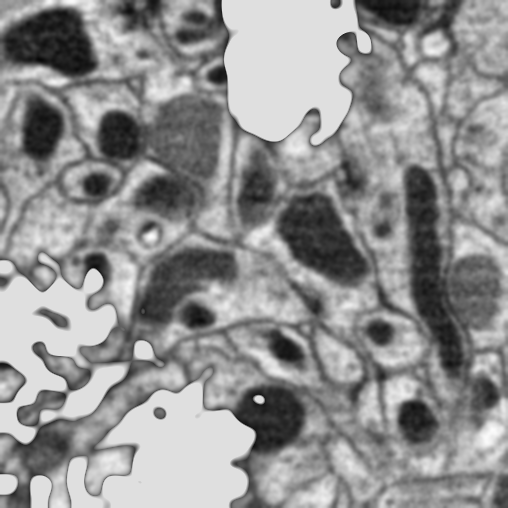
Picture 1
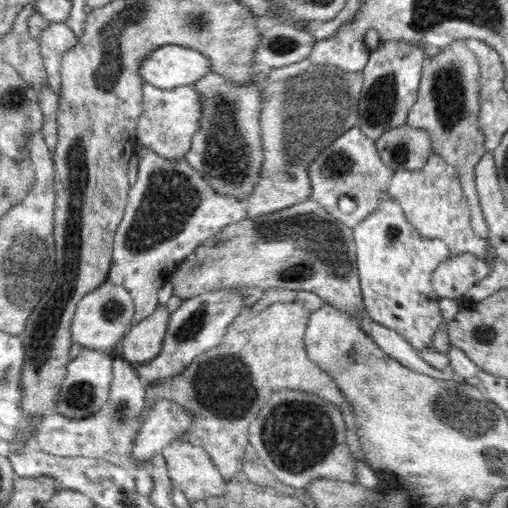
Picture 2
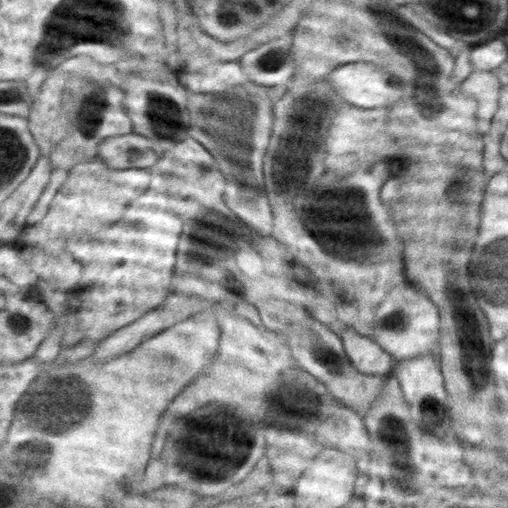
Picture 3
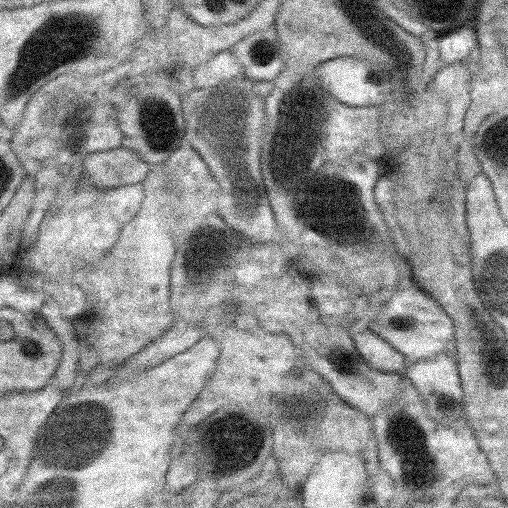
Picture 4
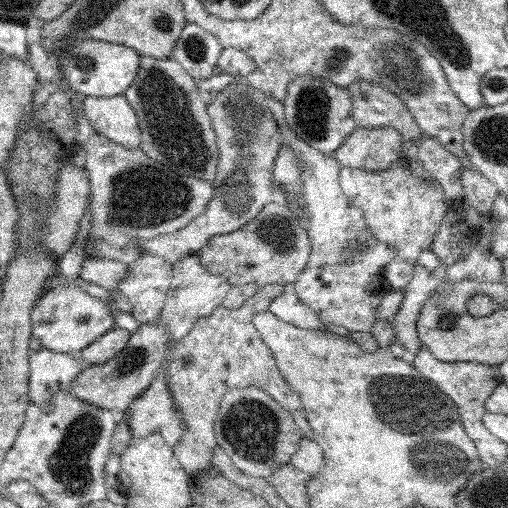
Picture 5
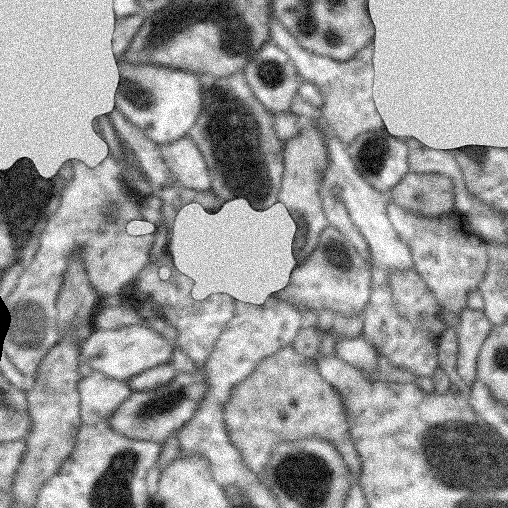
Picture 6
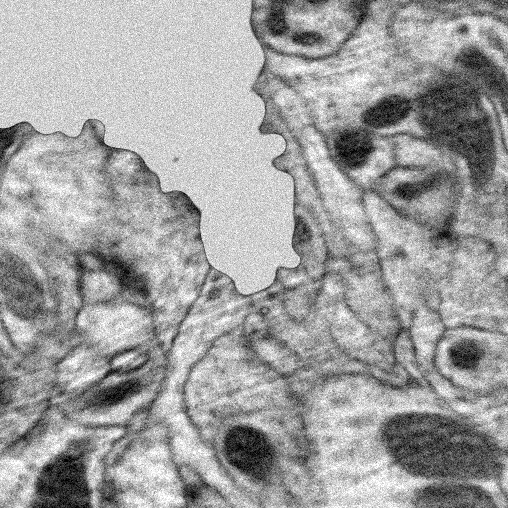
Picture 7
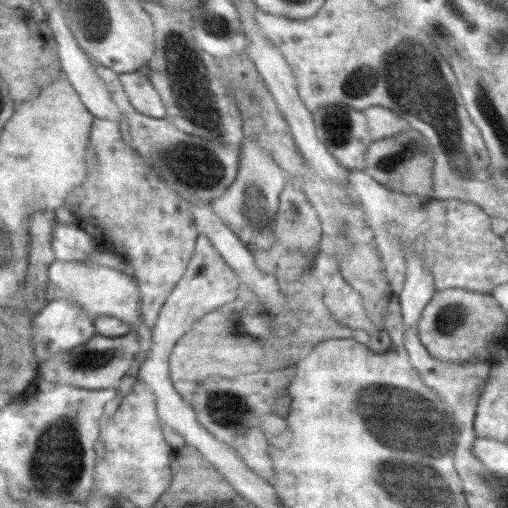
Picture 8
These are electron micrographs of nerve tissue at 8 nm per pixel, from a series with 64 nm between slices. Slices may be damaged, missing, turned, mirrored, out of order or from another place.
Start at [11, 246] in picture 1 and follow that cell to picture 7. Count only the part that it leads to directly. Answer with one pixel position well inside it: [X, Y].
[413, 256]

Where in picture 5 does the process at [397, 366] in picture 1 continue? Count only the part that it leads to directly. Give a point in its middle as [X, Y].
[66, 320]

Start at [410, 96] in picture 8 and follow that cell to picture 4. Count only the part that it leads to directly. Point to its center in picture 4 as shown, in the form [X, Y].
[167, 57]

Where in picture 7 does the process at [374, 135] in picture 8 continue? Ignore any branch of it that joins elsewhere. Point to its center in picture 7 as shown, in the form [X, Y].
[414, 152]

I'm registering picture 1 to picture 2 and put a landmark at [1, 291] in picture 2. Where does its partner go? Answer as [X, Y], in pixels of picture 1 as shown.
[495, 308]

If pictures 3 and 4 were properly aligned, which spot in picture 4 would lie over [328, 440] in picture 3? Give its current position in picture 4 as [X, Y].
[333, 444]

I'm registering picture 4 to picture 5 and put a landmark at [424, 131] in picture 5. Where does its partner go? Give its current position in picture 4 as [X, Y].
[55, 161]

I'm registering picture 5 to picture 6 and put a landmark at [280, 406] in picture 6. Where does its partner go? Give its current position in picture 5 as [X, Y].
[215, 356]

